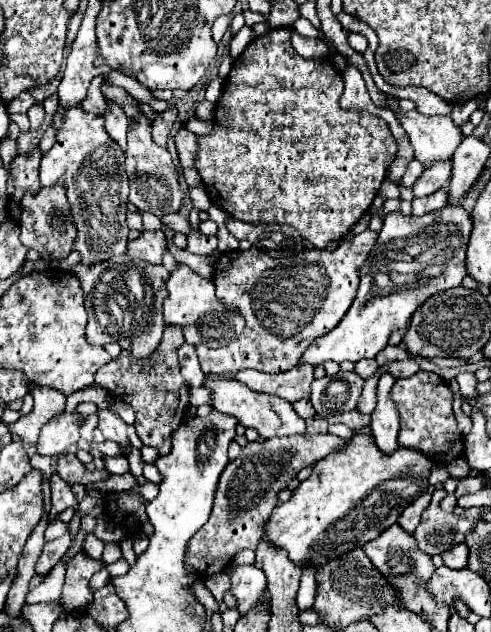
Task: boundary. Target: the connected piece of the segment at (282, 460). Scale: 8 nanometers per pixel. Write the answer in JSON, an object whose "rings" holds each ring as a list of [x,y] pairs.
{"rings":[[[306,434],[272,438],[266,442],[252,442],[246,448],[242,448],[242,454],[224,468],[220,484],[216,488],[210,520],[188,542],[184,564],[202,574],[200,578],[208,578],[224,572],[230,566],[236,552],[244,548],[256,548],[258,540],[262,538],[268,516],[278,506],[280,490],[284,490],[302,468],[314,466],[318,460],[322,460],[340,446],[344,446],[344,440],[338,436]]]}

